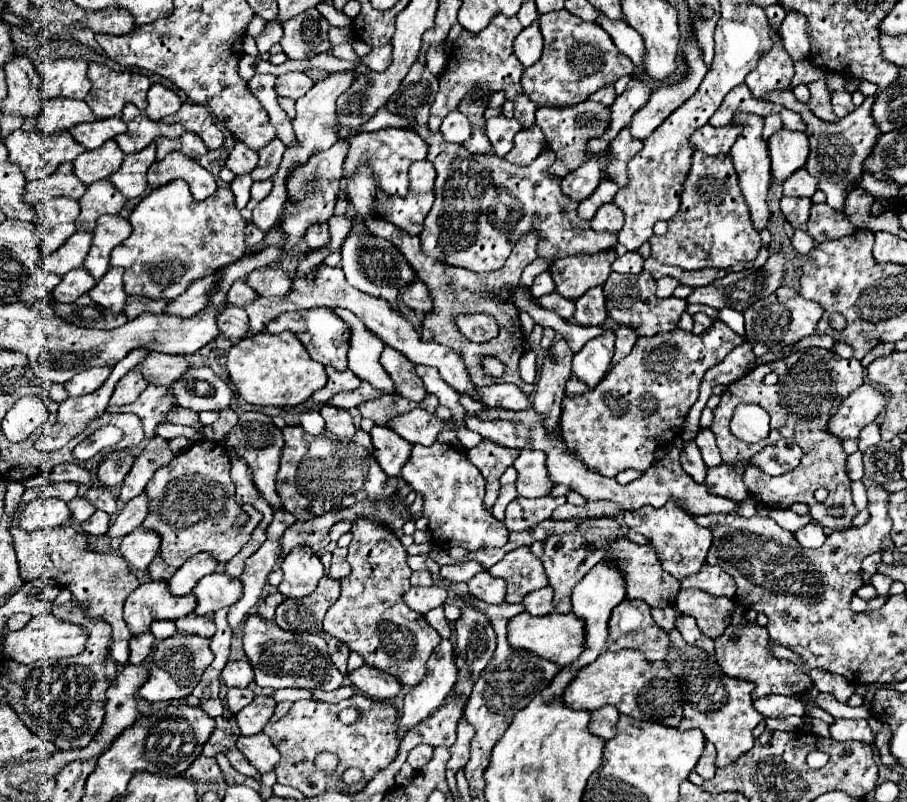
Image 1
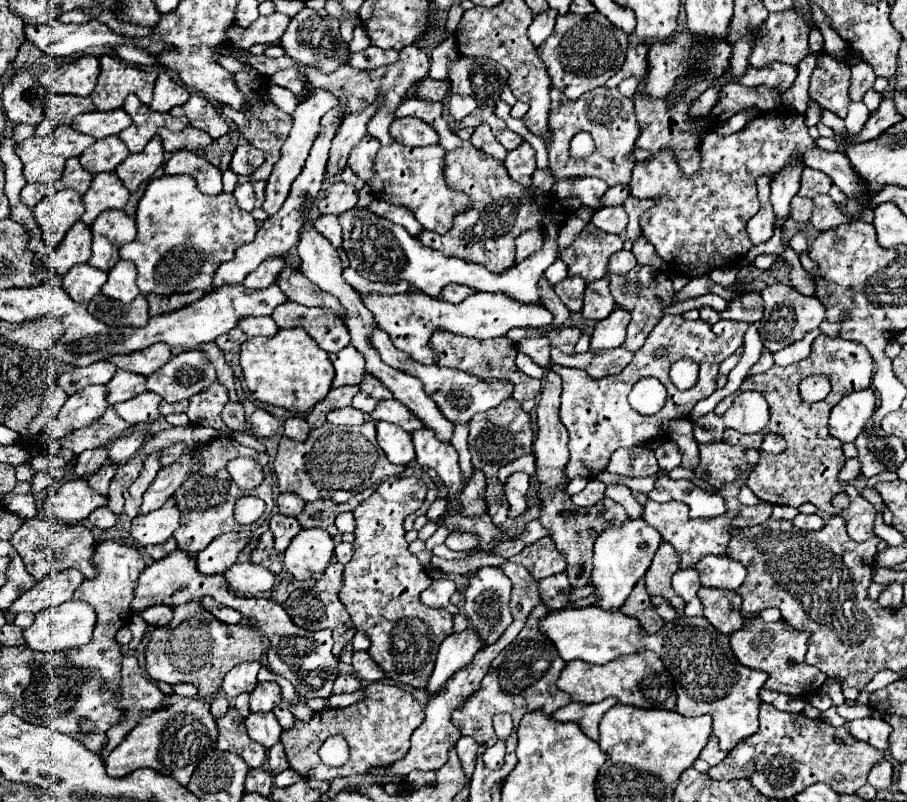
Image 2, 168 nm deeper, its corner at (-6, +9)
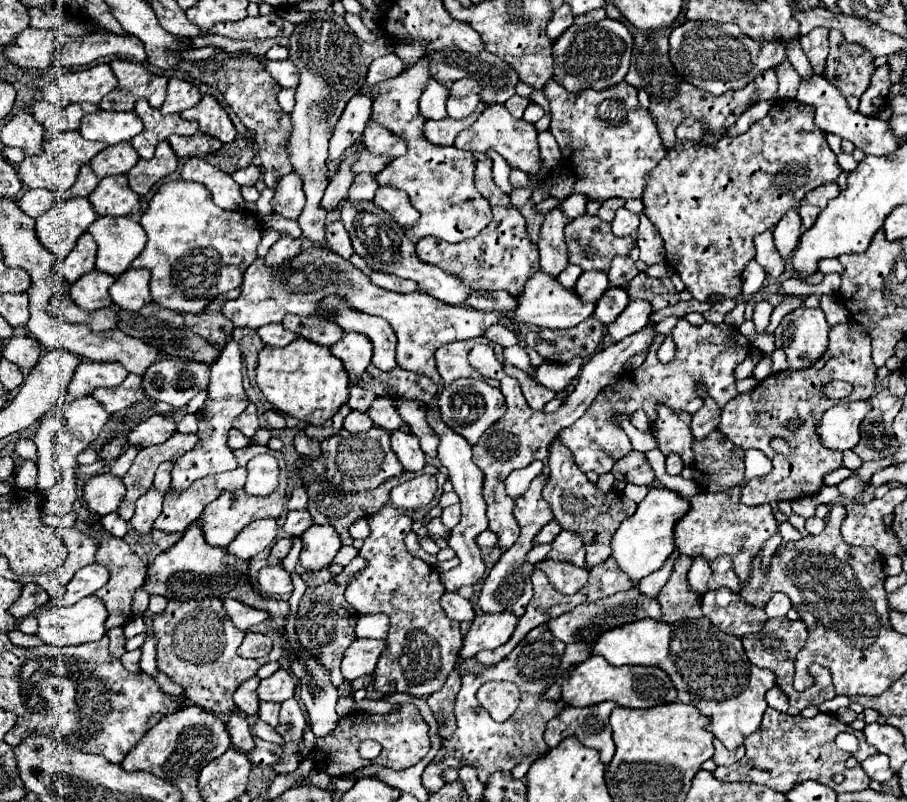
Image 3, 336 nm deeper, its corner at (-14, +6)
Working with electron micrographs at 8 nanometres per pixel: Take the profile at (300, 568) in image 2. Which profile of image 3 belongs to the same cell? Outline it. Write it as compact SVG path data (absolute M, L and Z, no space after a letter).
M312 525L300 537L304 549L300 551L300 565L306 571L320 571L328 567L342 547L340 537L330 525Z

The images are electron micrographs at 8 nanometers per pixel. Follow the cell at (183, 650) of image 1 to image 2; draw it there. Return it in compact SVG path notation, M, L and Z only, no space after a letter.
M200 602L172 606L172 612L172 620L166 626L154 628L146 644L146 672L152 680L168 684L192 682L198 686L200 698L210 698L220 692L222 680L230 668L242 662L260 662L264 654L260 630L242 624L224 624Z

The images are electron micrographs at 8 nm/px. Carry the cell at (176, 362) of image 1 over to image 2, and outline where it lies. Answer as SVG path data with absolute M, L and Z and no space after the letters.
M152 344L150 348L136 350L136 352L130 352L130 354L124 354L124 356L110 356L108 360L120 370L128 370L128 372L148 376L148 374L156 372L158 368L162 368L170 358L172 358L170 346Z

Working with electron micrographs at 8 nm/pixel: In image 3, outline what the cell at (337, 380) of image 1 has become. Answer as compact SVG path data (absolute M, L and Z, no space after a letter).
M344 333L344 339L332 345L330 351L338 359L342 359L348 371L350 385L358 385L360 375L366 373L366 367L370 365L370 359L372 359L372 345L368 343L368 337L360 333Z

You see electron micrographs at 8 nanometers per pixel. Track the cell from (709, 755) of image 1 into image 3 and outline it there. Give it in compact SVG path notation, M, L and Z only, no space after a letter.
M718 739L714 741L714 763L716 765L732 765L732 763L736 763L742 755L744 755L744 745L740 745L738 749L734 749L734 751L728 751Z

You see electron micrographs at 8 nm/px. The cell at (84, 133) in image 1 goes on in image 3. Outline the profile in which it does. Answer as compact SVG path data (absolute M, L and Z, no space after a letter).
M98 111L94 115L84 115L80 123L80 135L84 139L104 141L108 145L130 141L140 131L142 131L142 121L138 119L138 115L134 115L134 111L130 113Z

